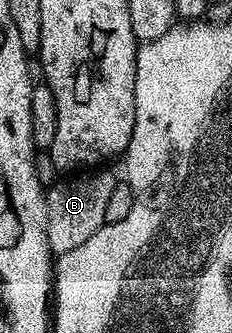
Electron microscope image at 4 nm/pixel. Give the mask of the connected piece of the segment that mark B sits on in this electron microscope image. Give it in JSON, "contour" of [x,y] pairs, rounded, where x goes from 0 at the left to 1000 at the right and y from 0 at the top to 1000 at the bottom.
{"contour":[[[427,502],[405,514],[358,514],[336,526],[293,532],[306,532],[293,544],[241,541],[194,580],[203,727],[224,763],[237,766],[315,754],[315,742],[349,742],[349,730],[366,730],[384,706],[401,706],[453,673],[453,622],[487,589],[487,562],[504,553],[504,532],[491,532],[461,502]]]}

